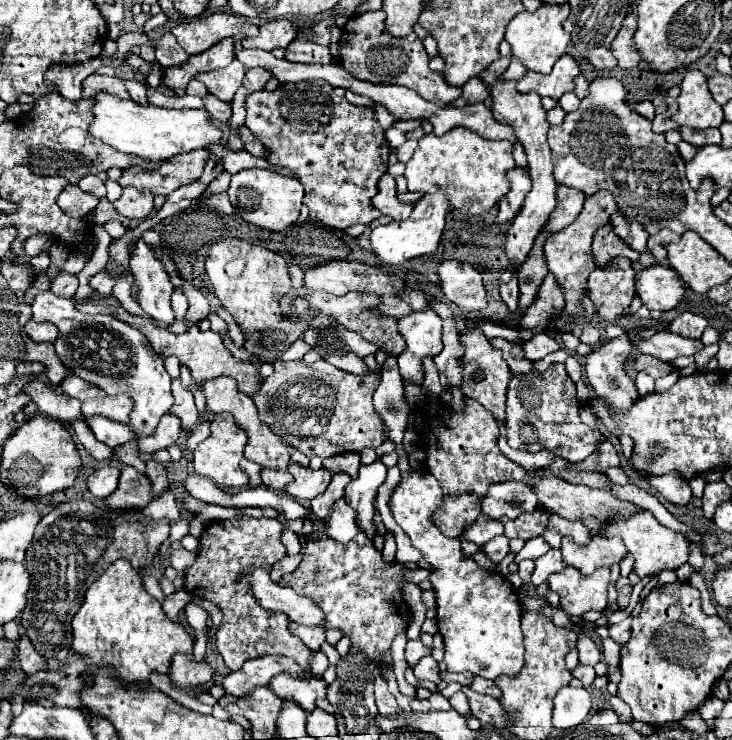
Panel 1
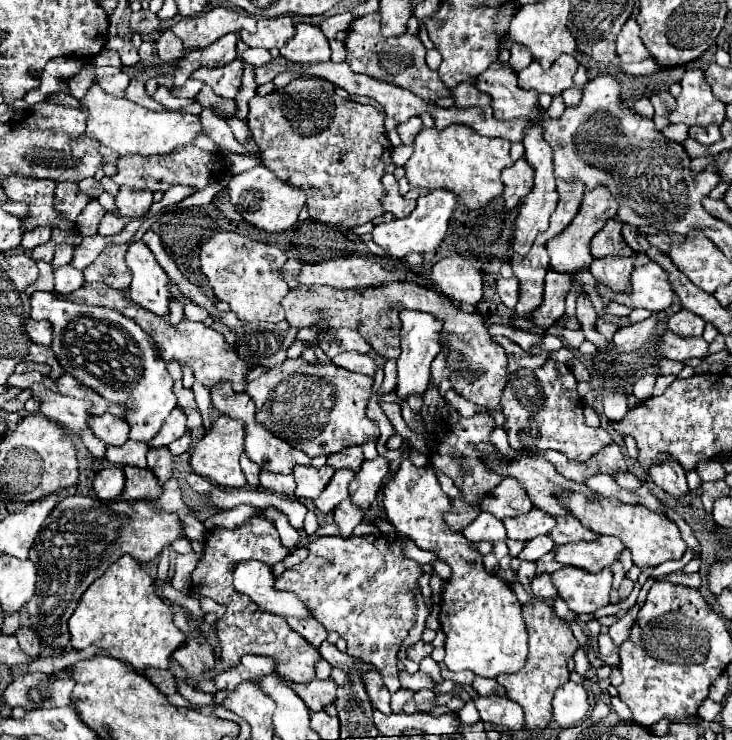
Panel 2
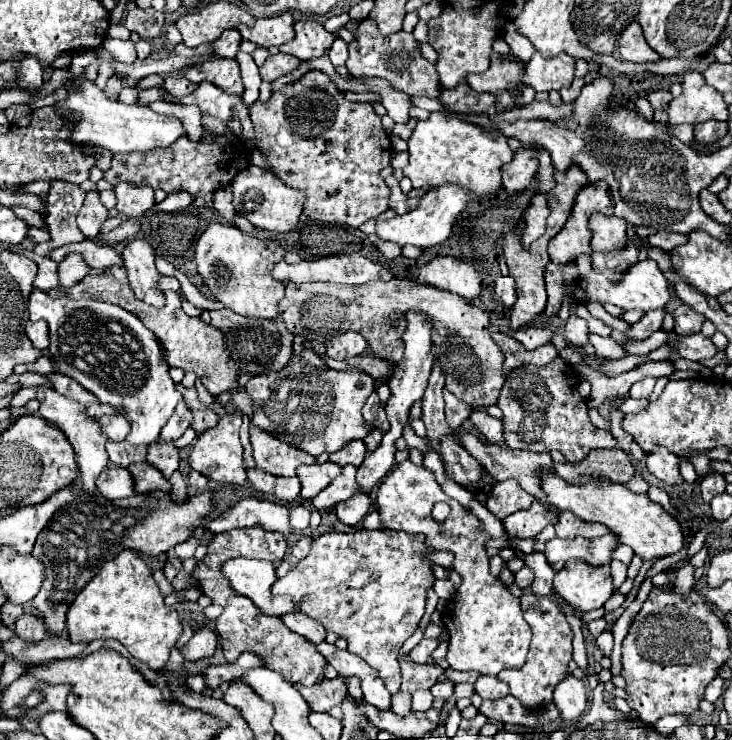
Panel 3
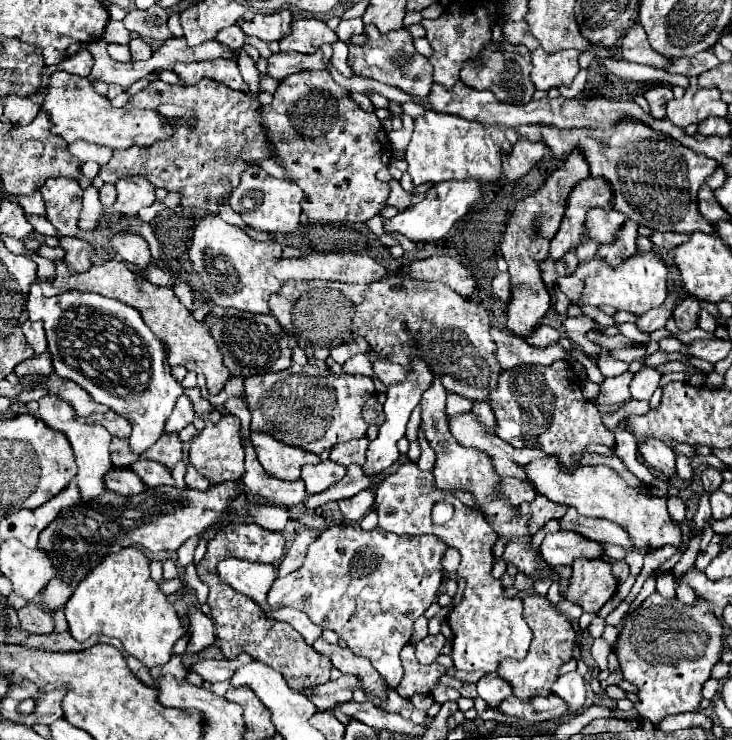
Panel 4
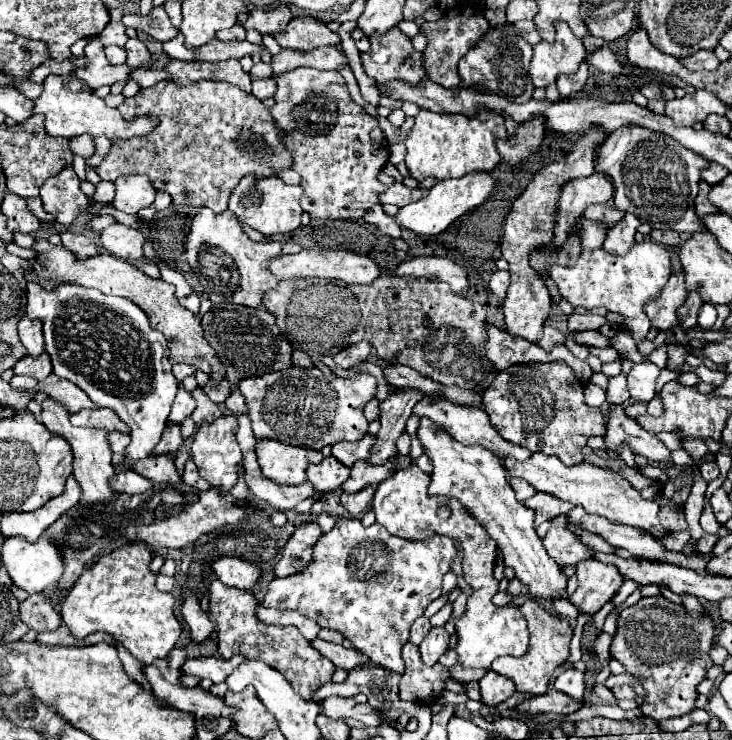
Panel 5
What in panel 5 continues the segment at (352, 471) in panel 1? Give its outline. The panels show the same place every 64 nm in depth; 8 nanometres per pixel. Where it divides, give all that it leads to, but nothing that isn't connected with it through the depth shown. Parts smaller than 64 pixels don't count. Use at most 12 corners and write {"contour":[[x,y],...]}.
{"contour":[[376,436],[356,442],[338,442],[332,456],[350,468],[356,460],[370,458]]}

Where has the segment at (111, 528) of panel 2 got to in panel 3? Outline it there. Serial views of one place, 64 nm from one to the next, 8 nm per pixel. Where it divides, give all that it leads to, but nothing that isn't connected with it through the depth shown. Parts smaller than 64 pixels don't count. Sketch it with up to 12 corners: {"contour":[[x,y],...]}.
{"contour":[[209,490],[78,496],[32,554],[50,634],[118,546],[158,556],[213,510]]}

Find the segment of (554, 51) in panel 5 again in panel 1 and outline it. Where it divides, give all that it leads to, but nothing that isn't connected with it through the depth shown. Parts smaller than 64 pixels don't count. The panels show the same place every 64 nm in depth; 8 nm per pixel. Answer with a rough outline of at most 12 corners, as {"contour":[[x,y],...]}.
{"contour":[[562,56],[550,74],[526,72],[518,92],[538,92],[558,100],[574,90],[580,68]]}

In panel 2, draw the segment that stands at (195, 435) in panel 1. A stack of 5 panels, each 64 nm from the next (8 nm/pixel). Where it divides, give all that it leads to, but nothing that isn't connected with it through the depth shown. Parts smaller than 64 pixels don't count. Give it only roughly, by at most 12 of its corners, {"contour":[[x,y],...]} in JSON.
{"contour":[[199,382],[192,390],[206,434],[212,425],[210,391]]}

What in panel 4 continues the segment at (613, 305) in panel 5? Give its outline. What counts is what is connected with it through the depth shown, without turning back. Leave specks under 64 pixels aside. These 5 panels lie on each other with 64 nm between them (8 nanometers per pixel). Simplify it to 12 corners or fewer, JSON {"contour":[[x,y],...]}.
{"contour":[[656,250],[618,266],[594,256],[558,288],[578,306],[642,316],[666,300]]}

